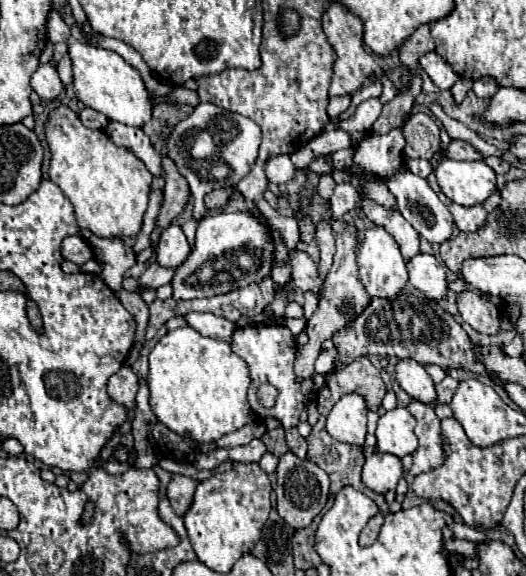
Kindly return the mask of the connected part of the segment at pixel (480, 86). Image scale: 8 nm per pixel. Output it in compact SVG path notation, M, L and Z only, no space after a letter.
M482 77L478 81L474 81L472 91L476 93L476 97L492 97L498 89L498 83L492 77Z

